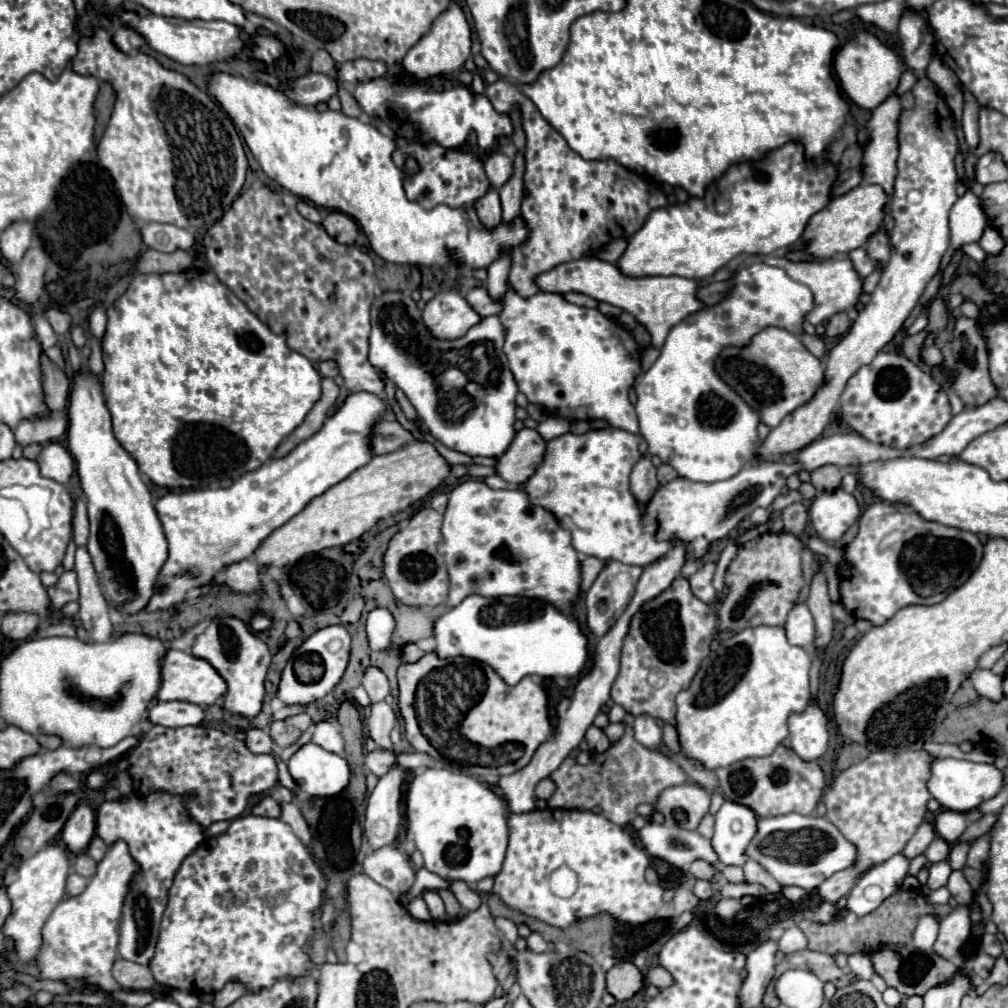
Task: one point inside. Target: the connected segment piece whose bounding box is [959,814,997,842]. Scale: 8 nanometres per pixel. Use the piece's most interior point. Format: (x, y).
(975, 830)

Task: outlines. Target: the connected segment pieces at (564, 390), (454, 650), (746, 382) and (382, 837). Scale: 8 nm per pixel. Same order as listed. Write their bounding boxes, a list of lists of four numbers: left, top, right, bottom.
[[499,284,643,434],[435,596,589,686],[715,326,823,428],[365,764,405,848]]

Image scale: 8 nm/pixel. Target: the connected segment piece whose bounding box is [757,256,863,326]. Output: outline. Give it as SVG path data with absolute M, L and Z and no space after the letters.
M757 256L757 260L763 260L769 266L777 266L783 268L787 272L787 276L791 276L793 280L807 284L813 292L815 298L815 306L813 310L805 316L807 322L811 322L813 326L821 324L823 320L831 318L833 314L847 310L849 306L855 306L859 296L861 296L861 278L859 274L853 270L853 264L847 258L835 258L835 260L825 260L825 262L791 262L783 256Z

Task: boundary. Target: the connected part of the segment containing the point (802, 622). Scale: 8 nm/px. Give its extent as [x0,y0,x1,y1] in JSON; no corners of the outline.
[785,604,815,648]

